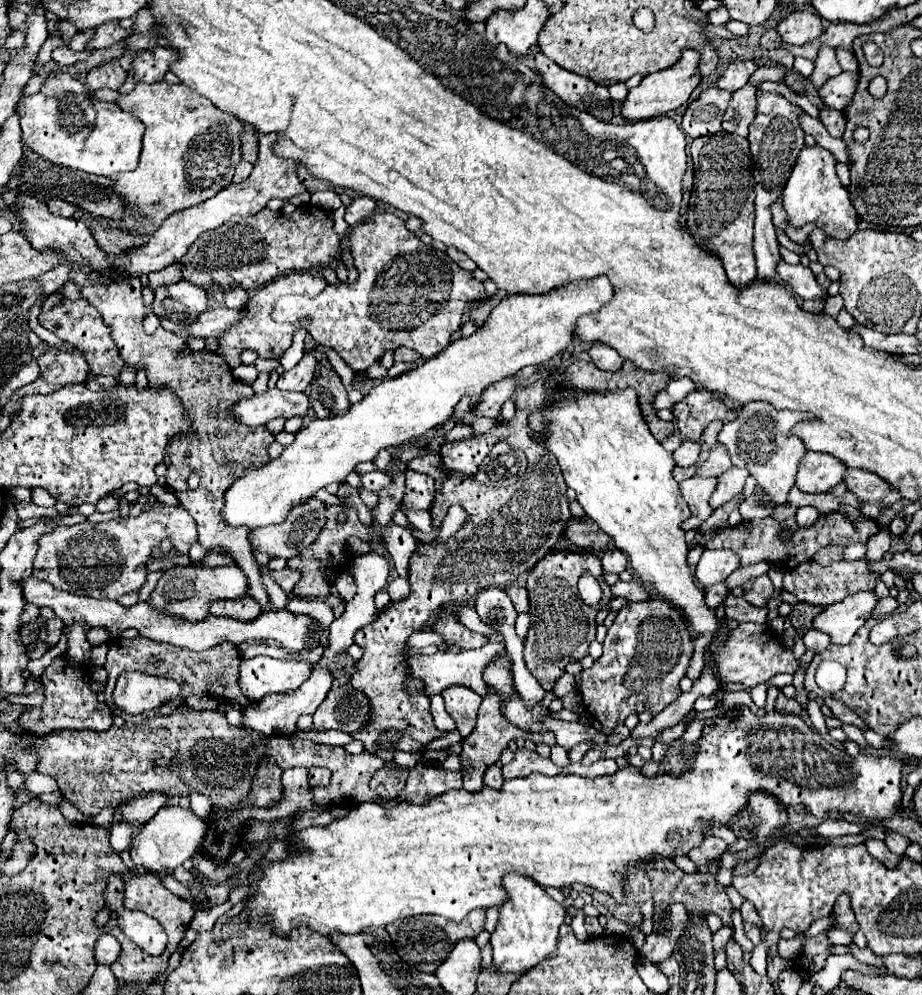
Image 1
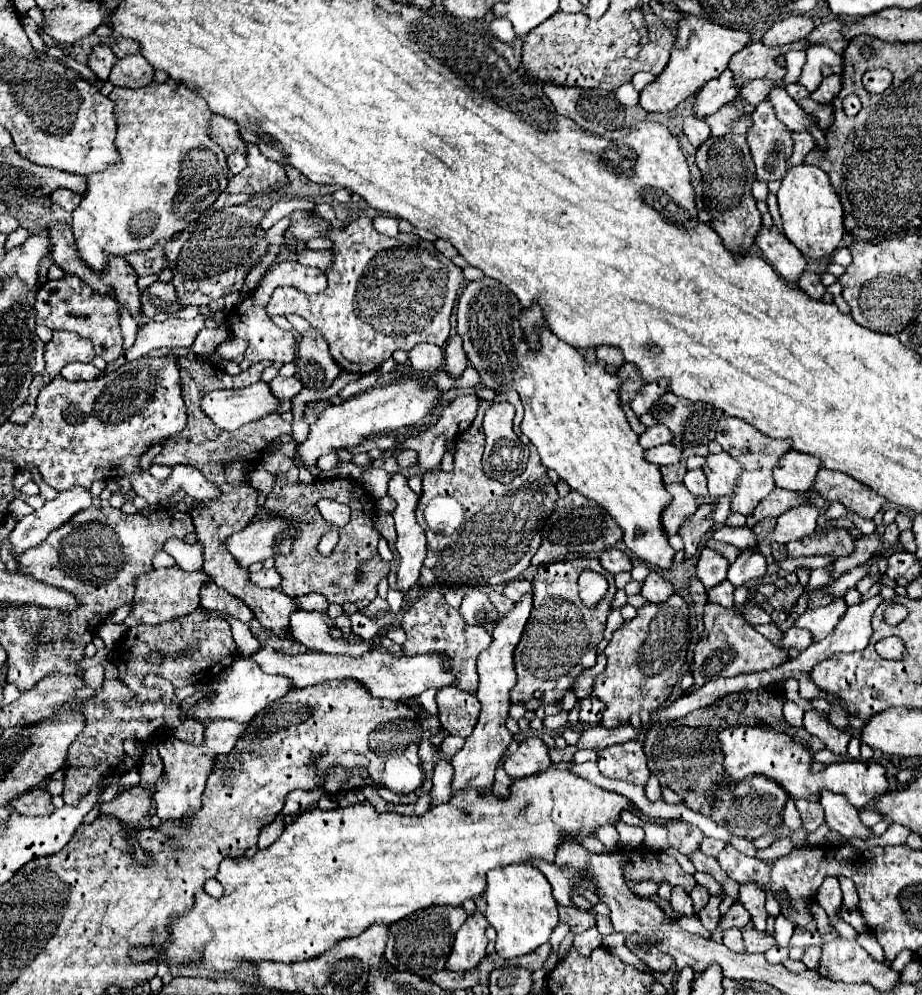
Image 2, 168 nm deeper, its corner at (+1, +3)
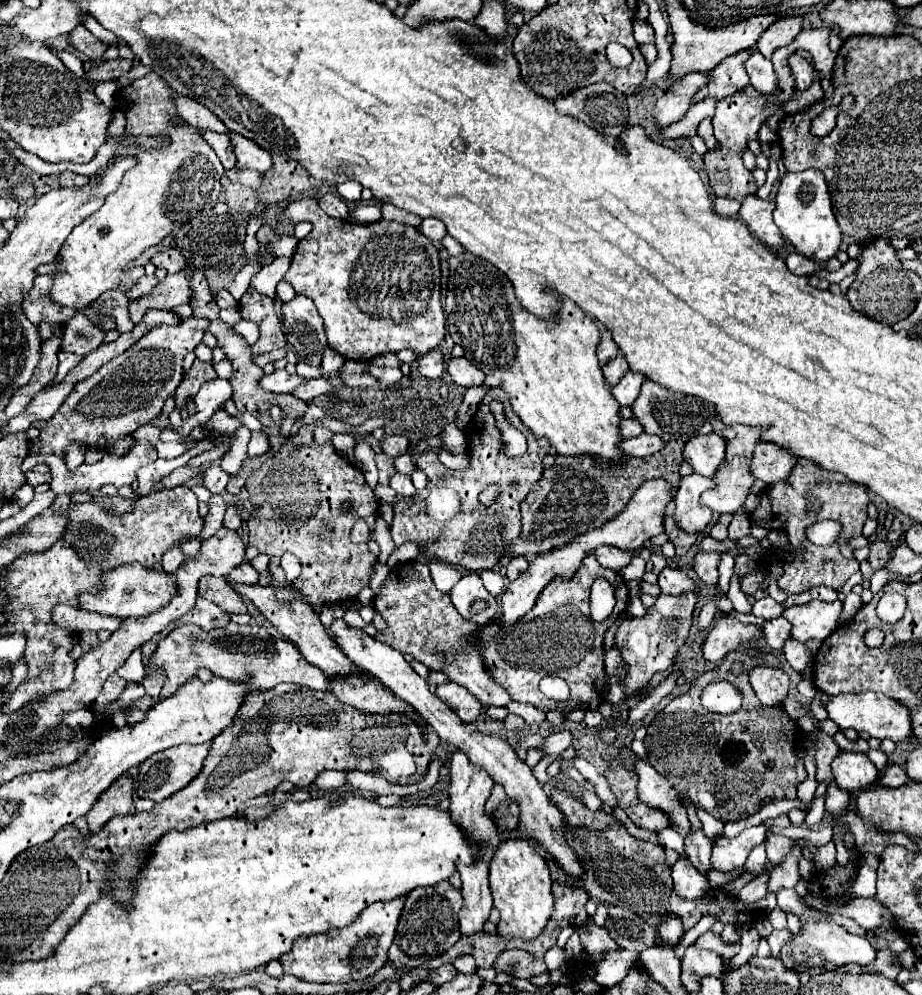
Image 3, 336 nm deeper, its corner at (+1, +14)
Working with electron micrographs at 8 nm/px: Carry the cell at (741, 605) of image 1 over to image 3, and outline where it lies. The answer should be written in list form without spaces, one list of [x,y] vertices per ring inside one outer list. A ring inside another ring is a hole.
[[[770,596],[762,598],[762,600],[756,600],[756,604],[752,606],[752,614],[758,616],[758,618],[764,618],[764,620],[770,620],[770,618],[778,618],[782,616],[782,612],[786,610],[788,606],[772,600]]]

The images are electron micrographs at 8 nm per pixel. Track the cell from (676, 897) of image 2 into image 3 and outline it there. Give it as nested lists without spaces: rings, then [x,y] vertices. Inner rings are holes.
[[[680,858],[672,866],[672,878],[674,878],[674,890],[688,900],[700,898],[710,890],[708,878],[688,858]]]

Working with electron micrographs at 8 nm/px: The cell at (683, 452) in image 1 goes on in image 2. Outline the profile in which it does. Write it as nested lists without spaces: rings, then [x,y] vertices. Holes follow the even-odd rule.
[[[672,443],[646,449],[646,453],[644,453],[644,457],[656,465],[674,465],[676,461],[680,461],[680,455],[682,455],[682,449]]]

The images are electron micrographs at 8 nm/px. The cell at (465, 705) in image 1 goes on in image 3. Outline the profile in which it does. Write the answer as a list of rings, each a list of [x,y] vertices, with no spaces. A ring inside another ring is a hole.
[[[456,682],[440,684],[434,694],[442,702],[446,702],[450,706],[450,710],[454,710],[464,724],[476,722],[476,718],[480,716],[482,704],[476,702],[476,698],[472,698],[472,694],[466,688],[462,688],[460,684],[456,684]]]

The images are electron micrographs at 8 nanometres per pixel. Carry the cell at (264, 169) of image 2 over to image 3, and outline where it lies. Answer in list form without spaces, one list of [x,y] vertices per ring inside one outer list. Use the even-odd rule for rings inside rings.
[[[230,134],[230,142],[232,142],[234,154],[238,158],[238,168],[258,170],[260,174],[268,172],[272,168],[270,152],[256,146],[252,140],[248,140],[248,138],[240,136],[240,134]]]

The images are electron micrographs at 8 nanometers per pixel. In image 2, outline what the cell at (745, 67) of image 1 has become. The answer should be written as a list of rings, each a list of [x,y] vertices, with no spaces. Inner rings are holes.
[[[726,69],[720,77],[708,81],[696,97],[696,105],[692,109],[692,113],[696,113],[698,117],[708,117],[712,113],[716,113],[724,103],[730,103],[738,97],[740,89],[736,89],[736,85],[732,85],[732,71]]]

